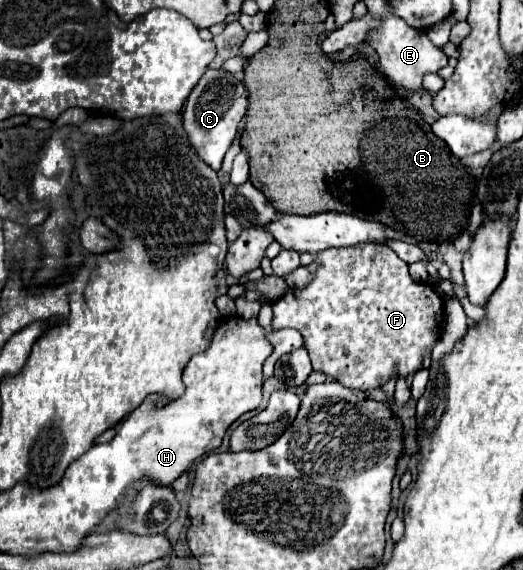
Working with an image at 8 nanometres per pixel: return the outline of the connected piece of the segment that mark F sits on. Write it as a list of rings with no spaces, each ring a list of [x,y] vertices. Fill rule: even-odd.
[[[356,244],[356,248],[330,248],[330,250],[322,250],[316,254],[316,260],[320,262],[318,270],[314,272],[314,280],[306,286],[306,288],[294,288],[288,290],[278,302],[274,302],[272,310],[274,310],[274,320],[272,320],[272,328],[294,328],[304,336],[304,346],[312,358],[312,366],[314,370],[320,370],[324,374],[328,374],[332,380],[340,382],[346,388],[358,388],[358,390],[370,390],[370,388],[378,388],[382,384],[386,384],[390,380],[390,376],[396,372],[398,376],[408,376],[412,372],[418,372],[422,368],[422,352],[424,350],[432,350],[438,336],[440,336],[440,322],[442,322],[442,314],[444,314],[444,302],[440,300],[440,296],[436,294],[434,286],[430,284],[422,284],[422,282],[414,282],[408,274],[408,264],[404,260],[400,260],[396,256],[396,252],[392,248],[388,248],[386,244]]]

